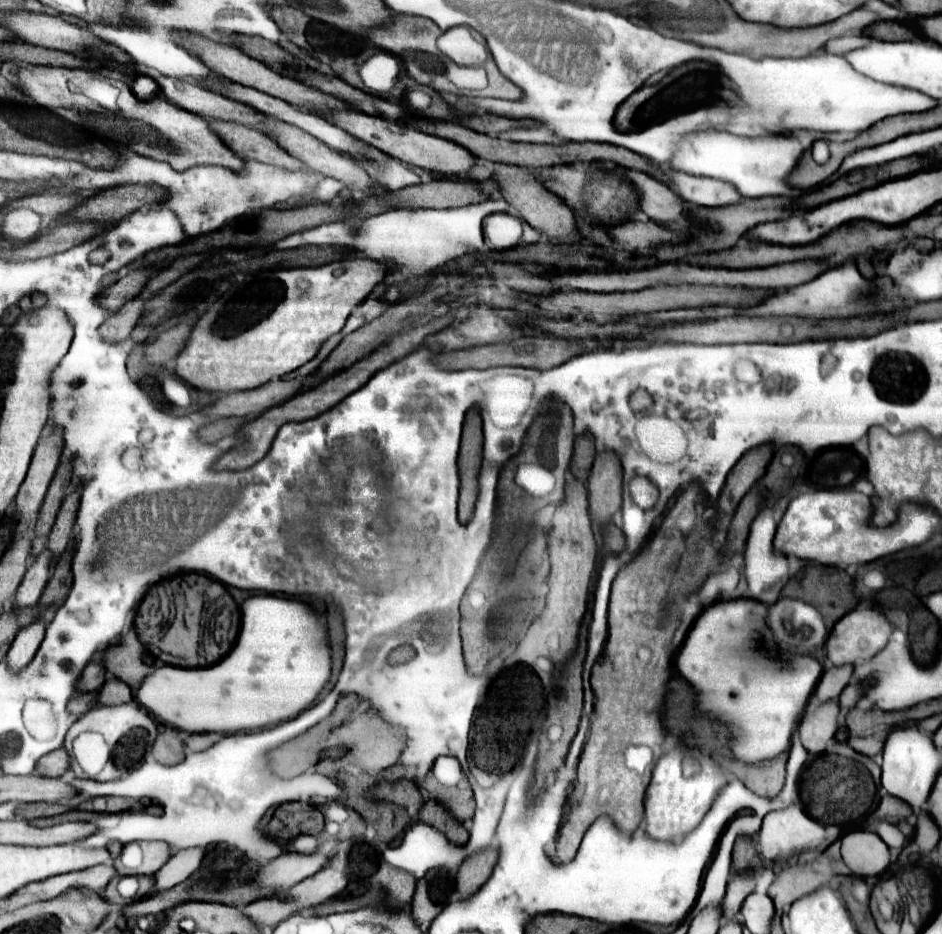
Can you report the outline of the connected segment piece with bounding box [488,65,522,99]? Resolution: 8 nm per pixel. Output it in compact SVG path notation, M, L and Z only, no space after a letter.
M488 65L488 95L490 97L502 97L502 99L518 99L518 97L522 97L520 89L512 81L502 77L502 73L498 73L496 65L494 65L494 69Z

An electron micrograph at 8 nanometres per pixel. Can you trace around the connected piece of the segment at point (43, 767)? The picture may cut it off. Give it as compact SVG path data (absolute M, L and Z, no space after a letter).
M64 747L54 753L48 753L48 757L42 757L42 761L38 761L38 773L44 777L60 777L68 769L70 769L70 759Z

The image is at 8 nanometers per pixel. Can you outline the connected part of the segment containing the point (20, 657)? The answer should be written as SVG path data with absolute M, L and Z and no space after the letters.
M40 615L30 625L26 625L24 629L18 631L18 635L6 655L10 669L22 669L24 665L28 665L32 661L32 657L36 655L42 639L44 639L44 629L46 629L46 623L44 623L44 617Z

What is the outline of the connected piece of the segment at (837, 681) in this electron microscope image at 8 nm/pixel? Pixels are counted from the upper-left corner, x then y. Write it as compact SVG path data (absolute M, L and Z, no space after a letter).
M842 665L842 667L828 669L822 675L822 679L820 679L814 695L818 695L824 701L826 699L838 699L840 693L842 693L842 689L850 683L852 675L854 675L854 665Z

